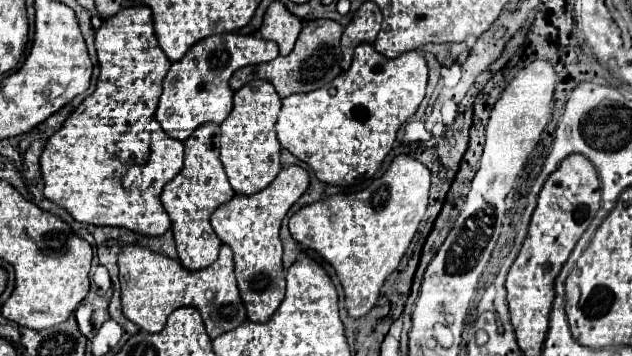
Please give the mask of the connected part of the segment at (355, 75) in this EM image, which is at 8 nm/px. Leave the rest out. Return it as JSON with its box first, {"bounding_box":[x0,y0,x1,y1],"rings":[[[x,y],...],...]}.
{"bounding_box":[275,43,427,187],"rings":[[[371,43],[359,45],[355,49],[351,67],[335,77],[329,85],[323,85],[313,93],[295,93],[283,99],[283,109],[275,123],[277,137],[287,151],[291,151],[297,159],[307,163],[315,171],[319,181],[341,187],[361,183],[377,173],[383,159],[393,147],[399,127],[417,111],[419,103],[423,101],[425,87],[427,61],[419,51],[409,51],[397,59],[387,59],[385,55],[377,53]]]}

